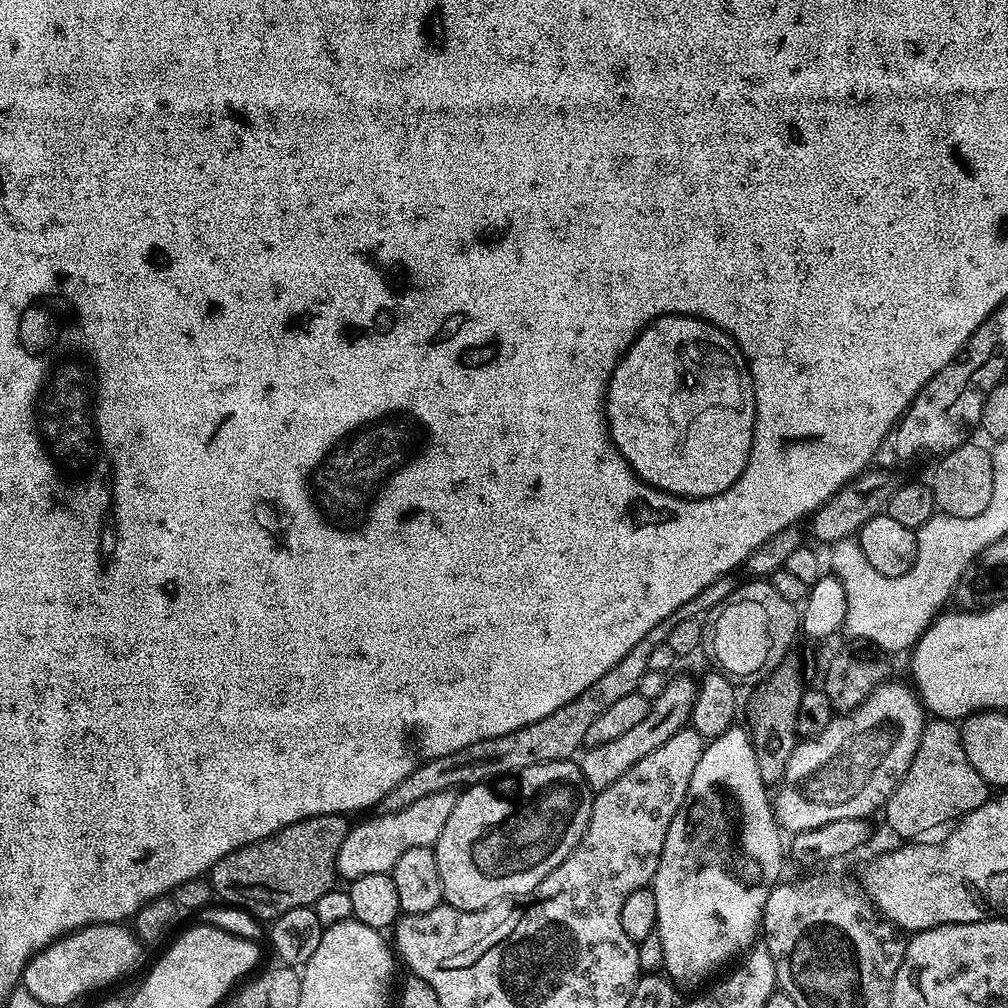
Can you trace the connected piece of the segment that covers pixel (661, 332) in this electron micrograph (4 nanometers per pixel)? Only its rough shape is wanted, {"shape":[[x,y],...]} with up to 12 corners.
{"shape":[[659,316],[612,371],[608,432],[641,480],[722,494],[756,387],[730,334]]}

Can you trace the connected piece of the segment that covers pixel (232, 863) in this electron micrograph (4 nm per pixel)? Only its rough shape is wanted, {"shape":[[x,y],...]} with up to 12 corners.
{"shape":[[311,816],[226,854],[213,893],[265,922],[337,887],[350,827]]}

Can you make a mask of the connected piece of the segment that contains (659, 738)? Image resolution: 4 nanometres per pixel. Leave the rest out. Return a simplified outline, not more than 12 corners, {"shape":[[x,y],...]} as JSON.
{"shape":[[669,679],[622,738],[588,748],[589,786],[618,782],[691,721],[698,684]]}

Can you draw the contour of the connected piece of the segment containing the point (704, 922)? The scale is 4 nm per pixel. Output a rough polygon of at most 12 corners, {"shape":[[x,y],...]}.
{"shape":[[749,737],[707,741],[650,885],[663,971],[757,943],[786,840]]}

